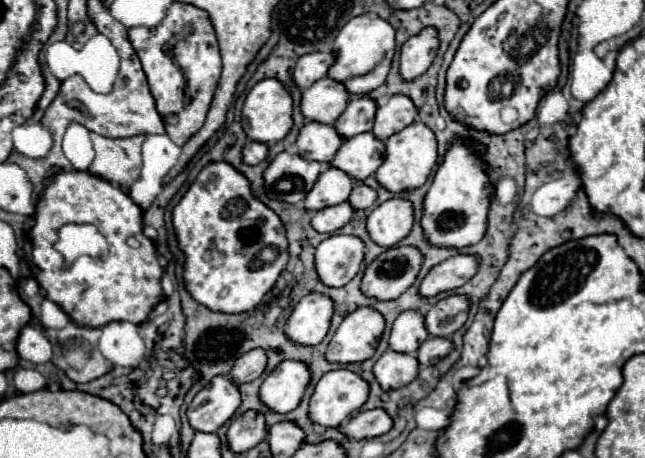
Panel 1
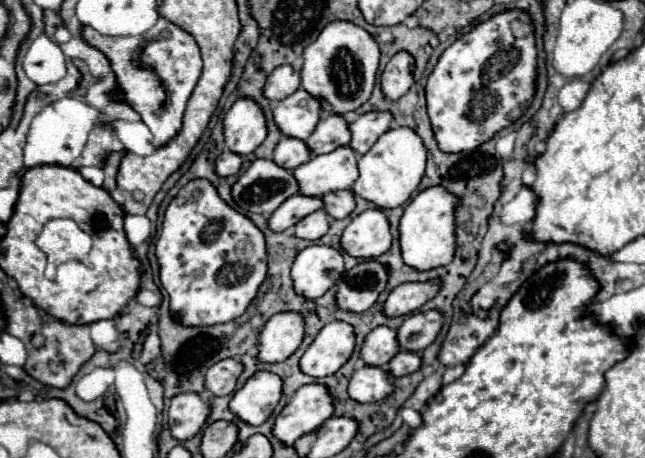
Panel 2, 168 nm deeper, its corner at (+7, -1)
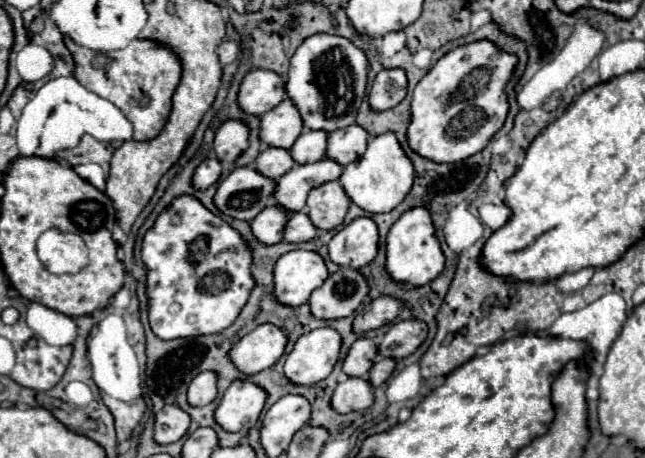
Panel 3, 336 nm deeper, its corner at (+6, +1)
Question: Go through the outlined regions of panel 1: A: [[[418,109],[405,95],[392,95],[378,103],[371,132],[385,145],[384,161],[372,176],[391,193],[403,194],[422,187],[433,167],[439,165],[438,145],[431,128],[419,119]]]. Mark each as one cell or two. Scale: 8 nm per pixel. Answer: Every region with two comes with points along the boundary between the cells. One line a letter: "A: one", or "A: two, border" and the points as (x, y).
A: two, border (418, 119), (392, 134), (384, 142)

